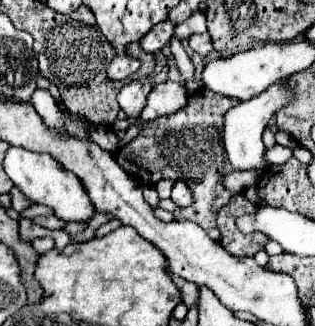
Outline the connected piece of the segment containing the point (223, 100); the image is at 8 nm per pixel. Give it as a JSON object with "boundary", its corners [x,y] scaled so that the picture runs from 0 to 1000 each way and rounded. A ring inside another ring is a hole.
{"boundary":[[[635,273],[616,291],[603,291],[597,328],[552,353],[527,353],[495,371],[451,377],[444,408],[368,469],[368,494],[400,531],[438,543],[457,567],[495,567],[514,549],[546,555],[584,555],[610,580],[610,629],[584,641],[559,641],[559,672],[597,672],[629,684],[679,739],[698,739],[698,709],[686,690],[686,653],[698,635],[711,635],[737,592],[711,580],[705,549],[692,543],[692,525],[730,531],[737,512],[717,494],[711,469],[711,426],[705,426],[705,390],[711,390],[711,347],[756,322],[756,304],[730,304],[711,291],[692,291],[667,273]]]}

